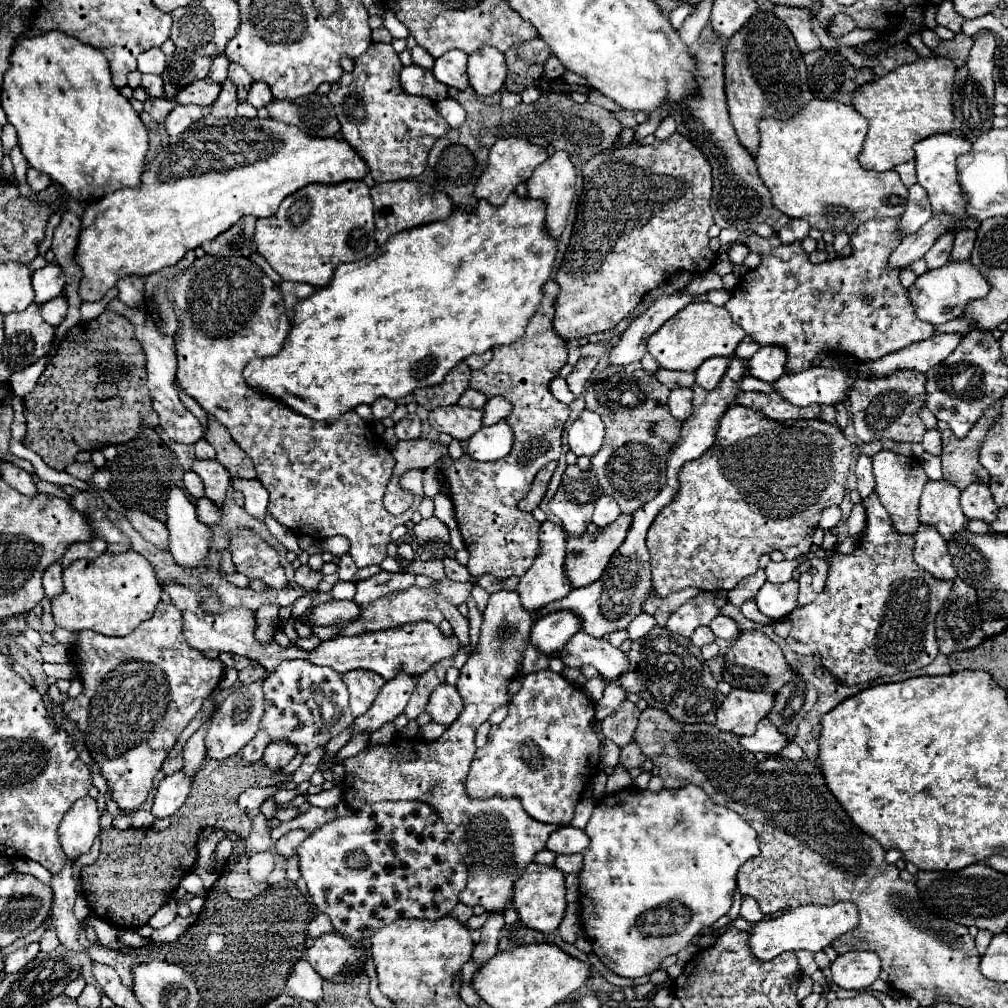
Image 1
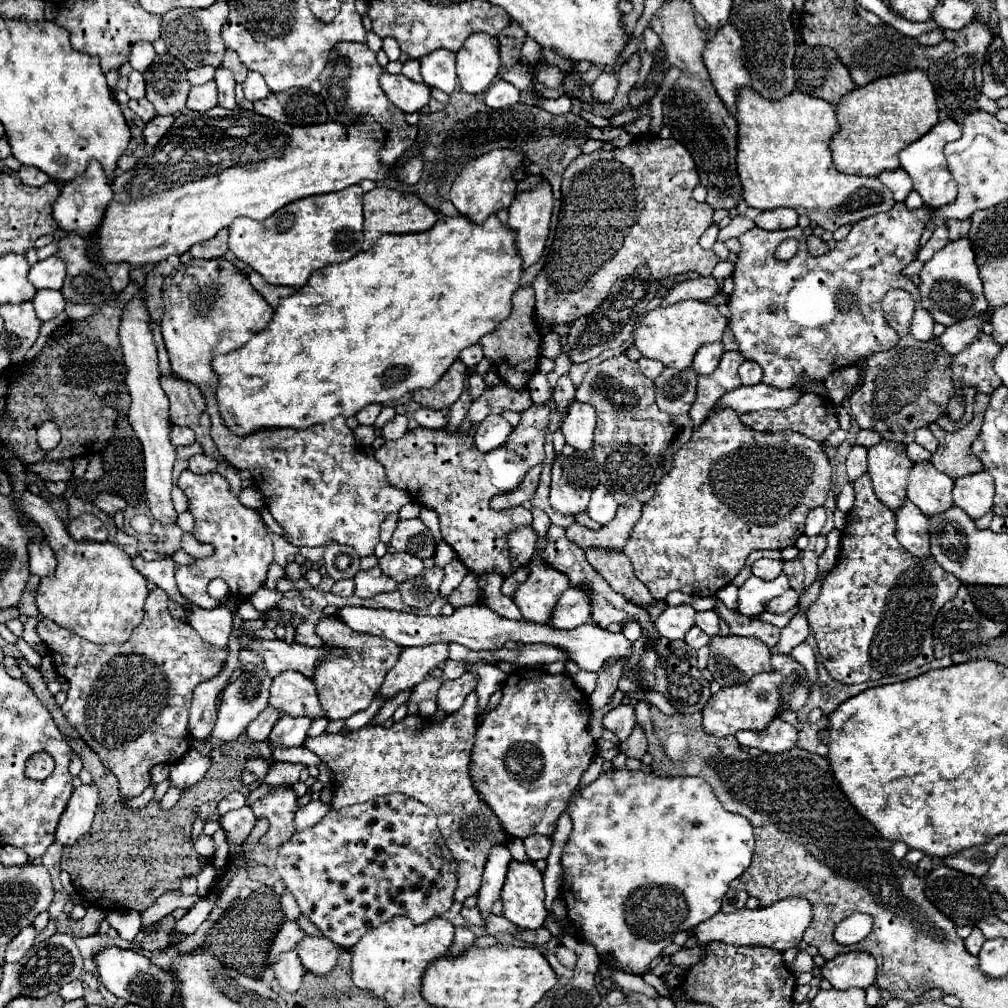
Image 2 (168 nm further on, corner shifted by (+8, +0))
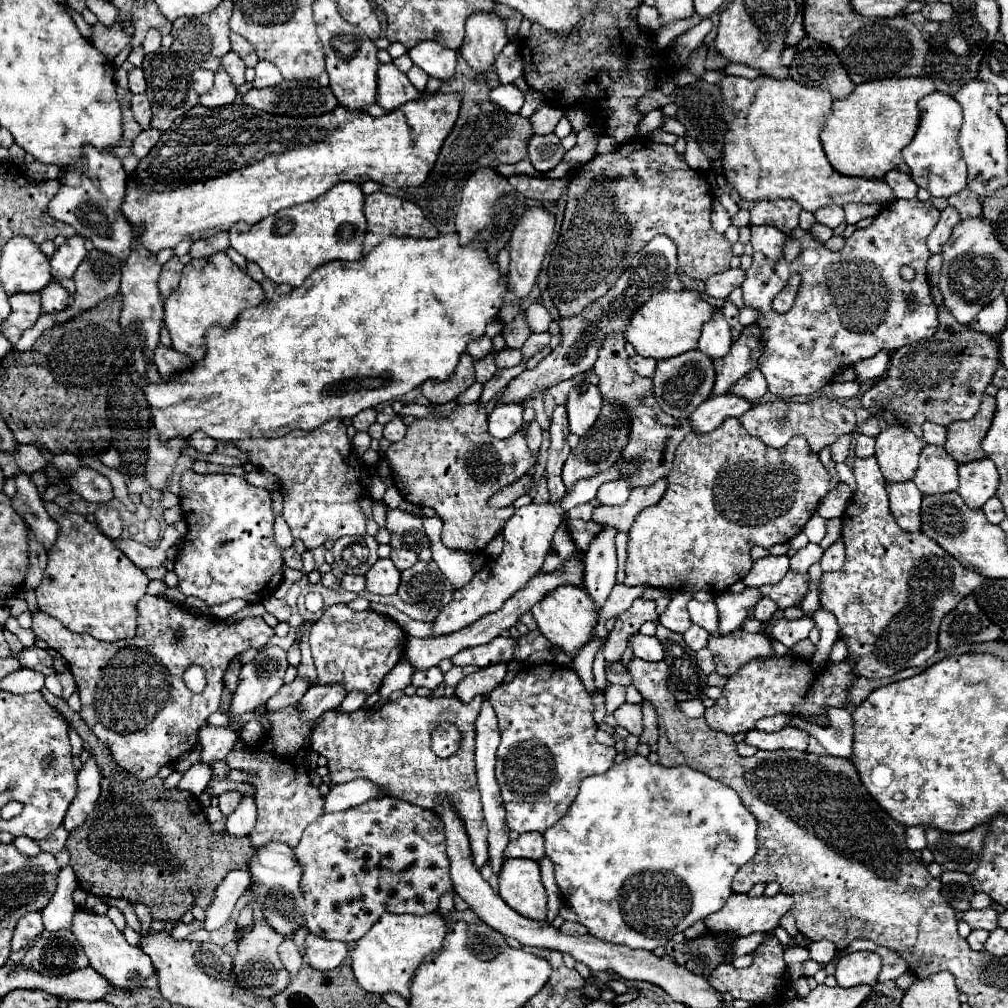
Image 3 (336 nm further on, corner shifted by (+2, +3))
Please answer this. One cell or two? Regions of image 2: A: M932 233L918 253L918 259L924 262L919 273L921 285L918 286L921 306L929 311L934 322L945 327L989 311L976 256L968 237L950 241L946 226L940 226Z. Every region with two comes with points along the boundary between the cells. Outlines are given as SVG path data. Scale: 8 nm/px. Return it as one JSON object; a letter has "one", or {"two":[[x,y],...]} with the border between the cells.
{"A":{"two":[[950,241],[937,251],[924,263]]}}

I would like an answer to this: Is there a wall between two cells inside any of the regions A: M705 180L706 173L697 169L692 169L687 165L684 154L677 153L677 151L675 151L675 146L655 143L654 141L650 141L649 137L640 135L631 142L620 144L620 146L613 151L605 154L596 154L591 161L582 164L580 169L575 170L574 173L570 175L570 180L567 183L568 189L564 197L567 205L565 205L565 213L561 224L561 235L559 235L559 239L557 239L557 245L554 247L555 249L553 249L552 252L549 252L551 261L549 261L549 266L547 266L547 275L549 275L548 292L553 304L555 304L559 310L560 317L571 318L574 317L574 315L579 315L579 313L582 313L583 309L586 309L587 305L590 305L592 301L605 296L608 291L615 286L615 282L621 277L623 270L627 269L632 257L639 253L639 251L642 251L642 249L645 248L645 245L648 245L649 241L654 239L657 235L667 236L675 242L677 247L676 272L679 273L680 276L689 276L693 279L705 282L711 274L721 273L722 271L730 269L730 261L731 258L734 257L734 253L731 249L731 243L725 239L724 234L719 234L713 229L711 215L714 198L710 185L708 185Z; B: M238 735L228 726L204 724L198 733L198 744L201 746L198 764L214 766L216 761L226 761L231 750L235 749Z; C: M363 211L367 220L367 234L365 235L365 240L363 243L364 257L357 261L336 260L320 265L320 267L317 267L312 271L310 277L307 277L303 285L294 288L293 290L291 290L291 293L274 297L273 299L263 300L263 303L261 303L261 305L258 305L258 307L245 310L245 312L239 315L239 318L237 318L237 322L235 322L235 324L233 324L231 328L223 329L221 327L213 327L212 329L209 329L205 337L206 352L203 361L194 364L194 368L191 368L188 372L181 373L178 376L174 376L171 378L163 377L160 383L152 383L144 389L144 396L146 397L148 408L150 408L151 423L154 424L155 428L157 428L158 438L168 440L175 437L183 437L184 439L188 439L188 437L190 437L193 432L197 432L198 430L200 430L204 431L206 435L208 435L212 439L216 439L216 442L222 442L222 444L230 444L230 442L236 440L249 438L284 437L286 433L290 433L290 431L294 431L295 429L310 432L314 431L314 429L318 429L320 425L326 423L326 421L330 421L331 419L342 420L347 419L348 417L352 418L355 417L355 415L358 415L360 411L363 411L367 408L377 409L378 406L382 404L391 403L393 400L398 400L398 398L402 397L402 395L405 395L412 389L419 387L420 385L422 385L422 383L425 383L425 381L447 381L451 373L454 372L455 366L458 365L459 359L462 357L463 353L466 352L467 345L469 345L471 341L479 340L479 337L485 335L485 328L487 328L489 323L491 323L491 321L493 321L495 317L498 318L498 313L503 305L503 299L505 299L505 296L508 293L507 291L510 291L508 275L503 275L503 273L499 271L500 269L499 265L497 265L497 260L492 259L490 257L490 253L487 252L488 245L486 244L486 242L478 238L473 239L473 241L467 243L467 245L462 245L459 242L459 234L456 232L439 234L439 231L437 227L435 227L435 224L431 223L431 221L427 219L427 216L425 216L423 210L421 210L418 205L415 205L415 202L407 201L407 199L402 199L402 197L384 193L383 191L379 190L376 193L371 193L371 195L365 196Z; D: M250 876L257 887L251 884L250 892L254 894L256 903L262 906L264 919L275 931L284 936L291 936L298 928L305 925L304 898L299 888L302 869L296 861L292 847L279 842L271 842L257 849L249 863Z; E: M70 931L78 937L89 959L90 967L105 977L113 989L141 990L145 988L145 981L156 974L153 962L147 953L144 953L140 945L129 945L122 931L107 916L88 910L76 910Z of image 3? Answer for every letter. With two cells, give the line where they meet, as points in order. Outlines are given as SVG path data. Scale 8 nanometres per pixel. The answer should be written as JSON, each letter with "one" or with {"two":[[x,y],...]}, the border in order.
{"A":"one","B":"one","C":{"two":[[438,234],[433,237],[390,234],[364,255]]},"D":"one","E":"one"}

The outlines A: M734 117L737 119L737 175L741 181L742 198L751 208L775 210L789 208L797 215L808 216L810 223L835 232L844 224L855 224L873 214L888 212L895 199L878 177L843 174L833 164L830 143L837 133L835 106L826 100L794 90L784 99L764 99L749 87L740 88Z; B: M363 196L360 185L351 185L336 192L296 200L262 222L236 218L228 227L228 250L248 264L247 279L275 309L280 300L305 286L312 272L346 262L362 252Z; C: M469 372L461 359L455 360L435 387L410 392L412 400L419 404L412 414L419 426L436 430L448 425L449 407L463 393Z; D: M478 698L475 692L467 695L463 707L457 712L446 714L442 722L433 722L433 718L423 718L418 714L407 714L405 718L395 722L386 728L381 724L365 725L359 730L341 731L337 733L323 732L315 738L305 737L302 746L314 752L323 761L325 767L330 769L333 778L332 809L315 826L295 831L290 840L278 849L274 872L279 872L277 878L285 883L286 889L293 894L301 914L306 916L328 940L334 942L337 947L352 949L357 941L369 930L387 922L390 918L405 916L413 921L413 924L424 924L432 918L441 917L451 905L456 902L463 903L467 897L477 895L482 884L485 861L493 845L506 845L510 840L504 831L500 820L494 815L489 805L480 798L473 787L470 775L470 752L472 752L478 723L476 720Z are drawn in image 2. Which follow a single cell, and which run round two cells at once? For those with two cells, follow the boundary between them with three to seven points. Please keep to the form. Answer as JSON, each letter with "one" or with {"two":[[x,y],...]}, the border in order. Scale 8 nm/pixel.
{"A":"one","B":{"two":[[250,270],[256,271],[269,283],[289,285],[295,289]]},"C":{"two":[[418,407],[433,408],[448,408]]},"D":{"two":[[332,809],[394,792],[424,803],[436,816],[440,834],[457,864],[454,900]]}}

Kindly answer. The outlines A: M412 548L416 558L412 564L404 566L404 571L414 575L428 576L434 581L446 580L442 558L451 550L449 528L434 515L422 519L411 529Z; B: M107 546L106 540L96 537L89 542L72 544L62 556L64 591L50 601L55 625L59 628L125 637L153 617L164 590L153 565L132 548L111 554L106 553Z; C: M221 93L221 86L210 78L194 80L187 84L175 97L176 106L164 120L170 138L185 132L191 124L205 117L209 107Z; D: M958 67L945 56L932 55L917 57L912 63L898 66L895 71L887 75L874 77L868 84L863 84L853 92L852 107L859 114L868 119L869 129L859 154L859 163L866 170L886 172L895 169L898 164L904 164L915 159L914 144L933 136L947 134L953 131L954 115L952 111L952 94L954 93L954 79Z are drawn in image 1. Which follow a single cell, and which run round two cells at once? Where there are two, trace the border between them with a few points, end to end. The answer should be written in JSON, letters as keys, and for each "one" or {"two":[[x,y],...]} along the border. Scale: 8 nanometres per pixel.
{"A":{"two":[[416,557],[424,560],[441,559]]},"B":{"two":[[105,553],[103,552],[92,559],[75,559],[64,569]]},"C":{"two":[[176,104],[196,103],[199,106],[206,106],[208,108]]},"D":"one"}

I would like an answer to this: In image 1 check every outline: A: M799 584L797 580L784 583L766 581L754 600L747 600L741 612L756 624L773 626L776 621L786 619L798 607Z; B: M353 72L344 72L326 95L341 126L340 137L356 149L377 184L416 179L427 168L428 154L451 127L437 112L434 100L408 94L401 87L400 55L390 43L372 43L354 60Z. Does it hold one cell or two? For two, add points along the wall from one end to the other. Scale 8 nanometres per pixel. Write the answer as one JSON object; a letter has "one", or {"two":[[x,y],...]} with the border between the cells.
{"A":{"two":[[754,600],[758,609],[764,615],[776,620]]},"B":"one"}

